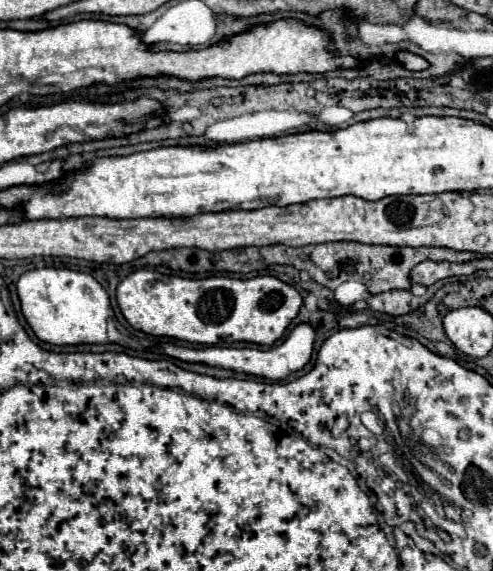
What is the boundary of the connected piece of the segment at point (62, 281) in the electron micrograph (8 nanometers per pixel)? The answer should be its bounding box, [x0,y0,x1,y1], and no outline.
[18,268,114,346]

